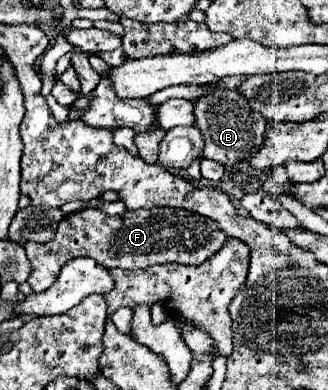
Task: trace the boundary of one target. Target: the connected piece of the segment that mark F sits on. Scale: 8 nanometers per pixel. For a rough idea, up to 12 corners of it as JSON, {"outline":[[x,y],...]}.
{"outline":[[176,207],[66,215],[24,245],[30,287],[62,265],[200,265],[226,235]]}

